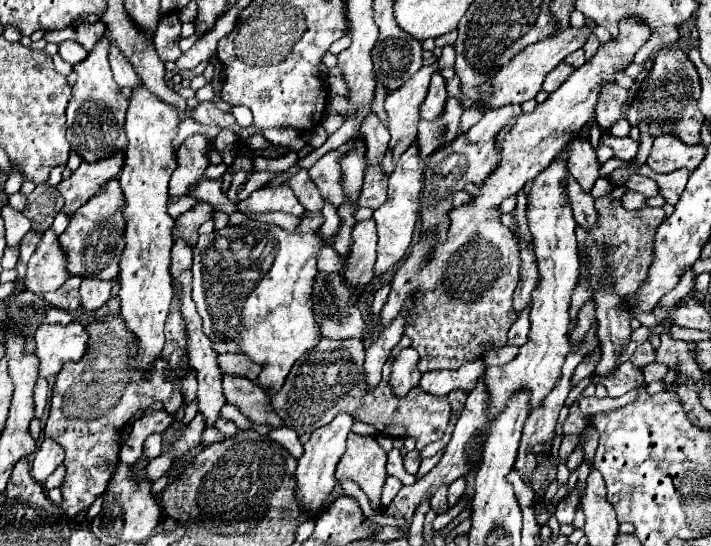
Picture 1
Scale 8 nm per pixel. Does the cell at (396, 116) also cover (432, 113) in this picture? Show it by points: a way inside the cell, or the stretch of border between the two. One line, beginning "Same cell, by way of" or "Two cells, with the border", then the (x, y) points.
Two cells, with the border (422, 119), (420, 115), (420, 107), (422, 101), (426, 98), (426, 93), (428, 92), (430, 86), (431, 76), (438, 71)

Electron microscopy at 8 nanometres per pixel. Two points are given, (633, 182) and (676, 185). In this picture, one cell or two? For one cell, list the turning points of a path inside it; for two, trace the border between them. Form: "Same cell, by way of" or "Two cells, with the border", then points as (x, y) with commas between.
Two cells, with the border (638, 173), (641, 173), (643, 176), (652, 178), (653, 180), (655, 180), (655, 182), (657, 182), (660, 188), (659, 195)

